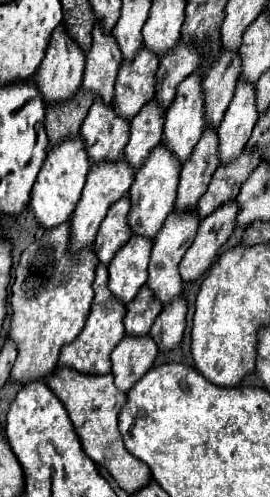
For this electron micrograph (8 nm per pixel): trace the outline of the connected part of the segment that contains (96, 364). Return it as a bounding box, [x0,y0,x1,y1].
[57,264,125,374]

